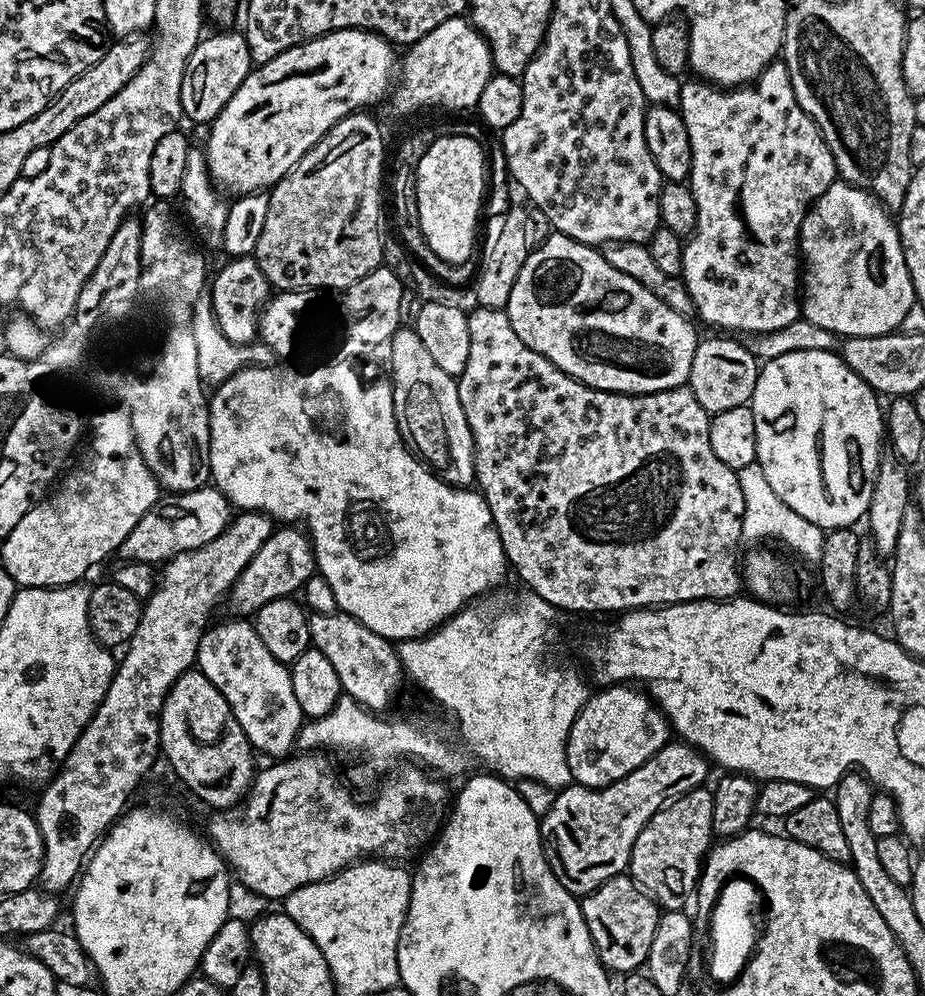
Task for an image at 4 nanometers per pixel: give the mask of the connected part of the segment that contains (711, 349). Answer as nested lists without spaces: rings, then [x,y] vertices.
[[[724,334],[712,335],[716,336],[710,337],[709,340],[701,339],[697,343],[686,385],[709,414],[734,410],[738,406],[748,404],[754,394],[754,386],[758,382],[761,370],[761,365],[747,343],[739,344],[736,341],[739,339],[729,338]]]

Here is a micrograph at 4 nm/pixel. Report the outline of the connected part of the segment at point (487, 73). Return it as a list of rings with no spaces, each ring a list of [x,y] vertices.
[[[455,16],[442,26],[430,30],[402,56],[404,81],[395,89],[396,108],[400,112],[416,112],[419,108],[432,108],[441,104],[444,108],[472,108],[480,102],[486,82],[494,74],[492,51],[464,16]]]

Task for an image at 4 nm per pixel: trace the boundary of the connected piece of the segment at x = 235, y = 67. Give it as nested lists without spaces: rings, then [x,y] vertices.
[[[232,30],[223,31],[226,33],[222,36],[205,35],[201,39],[200,45],[194,50],[194,54],[190,54],[190,58],[186,62],[186,74],[182,74],[181,94],[185,121],[193,120],[196,124],[204,124],[203,126],[211,125],[213,118],[220,113],[222,106],[226,106],[226,102],[230,102],[230,98],[234,98],[234,90],[238,90],[238,86],[242,86],[242,82],[254,67],[243,35],[239,31],[228,31]]]

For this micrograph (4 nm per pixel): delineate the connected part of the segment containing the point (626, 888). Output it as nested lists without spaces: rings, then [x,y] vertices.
[[[621,874],[607,880],[580,900],[580,909],[600,963],[609,973],[627,974],[647,965],[650,942],[654,942],[654,930],[662,912],[655,899],[631,875]]]

